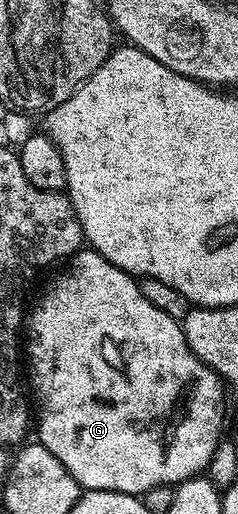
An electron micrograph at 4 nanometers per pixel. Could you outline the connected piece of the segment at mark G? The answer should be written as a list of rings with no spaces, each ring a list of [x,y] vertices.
[[[90,248],[80,249],[79,253],[74,254],[69,260],[71,266],[67,270],[67,274],[63,274],[47,291],[43,294],[43,299],[35,306],[35,311],[30,311],[29,317],[25,322],[25,358],[31,361],[31,386],[35,389],[35,398],[39,401],[39,434],[37,441],[45,448],[49,448],[49,452],[53,452],[53,456],[57,456],[57,460],[61,460],[61,464],[65,464],[65,468],[69,468],[69,472],[73,476],[73,480],[79,482],[80,487],[84,491],[88,490],[112,490],[113,492],[121,492],[122,494],[134,494],[141,496],[149,488],[157,488],[158,486],[176,487],[180,482],[185,482],[189,478],[196,477],[200,472],[206,471],[207,466],[211,463],[211,457],[215,451],[215,443],[220,437],[219,434],[219,410],[215,405],[219,402],[219,386],[221,390],[221,380],[218,375],[212,373],[203,362],[199,361],[195,353],[189,348],[189,344],[183,335],[183,327],[173,316],[165,316],[165,312],[159,311],[154,304],[149,304],[149,300],[145,300],[145,296],[141,296],[141,288],[138,281],[132,275],[127,274],[121,268],[117,268],[109,260],[105,260],[105,256],[101,256],[95,250]]]

